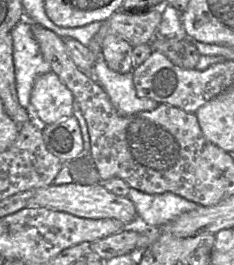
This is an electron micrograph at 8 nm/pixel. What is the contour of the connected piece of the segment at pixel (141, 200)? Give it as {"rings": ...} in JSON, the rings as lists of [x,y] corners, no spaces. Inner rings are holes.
{"rings":[[[130,187],[127,198],[136,208],[138,218],[136,225],[144,226],[145,229],[160,227],[182,213],[199,207],[197,203],[172,192],[147,194]]]}

